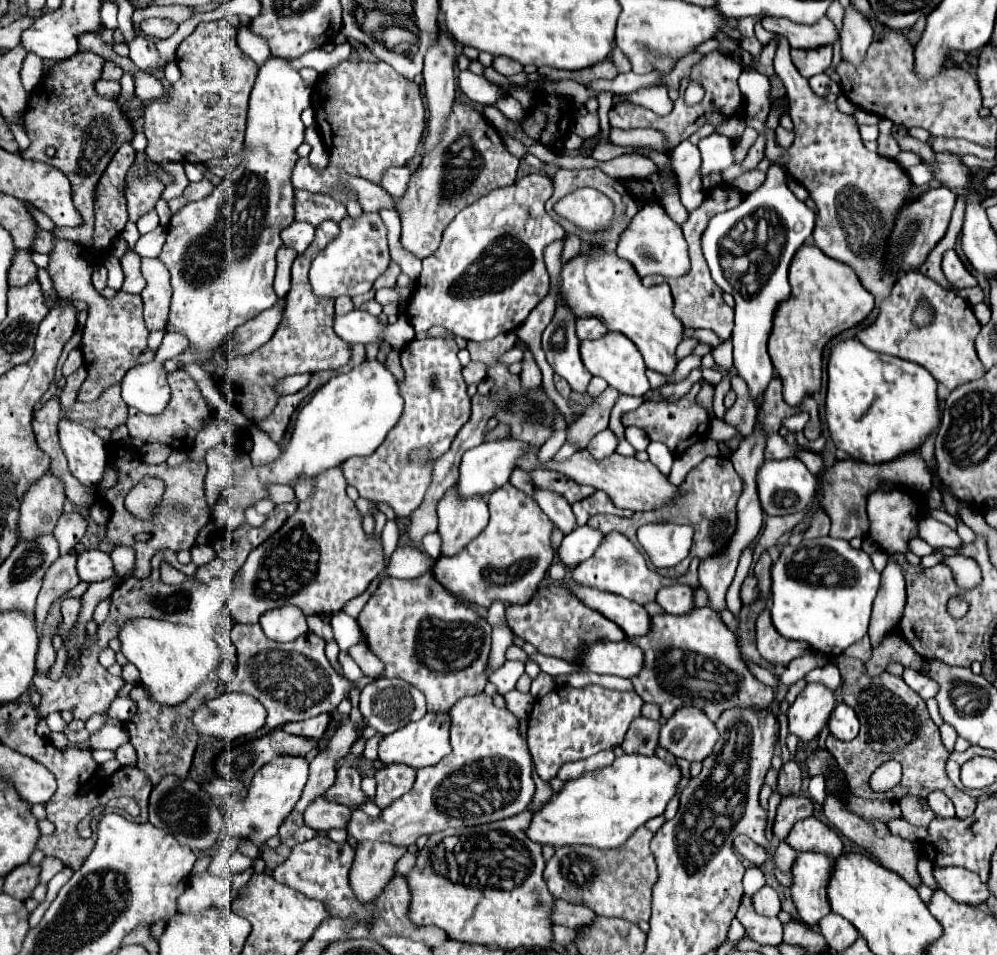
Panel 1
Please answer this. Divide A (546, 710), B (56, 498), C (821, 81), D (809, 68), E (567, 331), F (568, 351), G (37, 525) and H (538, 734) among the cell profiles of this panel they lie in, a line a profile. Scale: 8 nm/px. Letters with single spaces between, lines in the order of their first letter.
A H
B G
C
D
E F

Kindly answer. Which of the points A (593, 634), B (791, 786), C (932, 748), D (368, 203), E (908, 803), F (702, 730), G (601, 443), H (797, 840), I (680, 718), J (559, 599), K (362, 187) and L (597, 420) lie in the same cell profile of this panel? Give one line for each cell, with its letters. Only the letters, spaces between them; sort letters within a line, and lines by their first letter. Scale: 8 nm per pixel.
A J
B
C
D K
E
F I
G
H
L

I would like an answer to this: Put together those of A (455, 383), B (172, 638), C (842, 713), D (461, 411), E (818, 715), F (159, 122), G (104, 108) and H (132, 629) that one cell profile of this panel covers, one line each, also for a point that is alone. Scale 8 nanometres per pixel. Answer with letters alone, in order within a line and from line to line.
A D
B H
C
E
F
G

